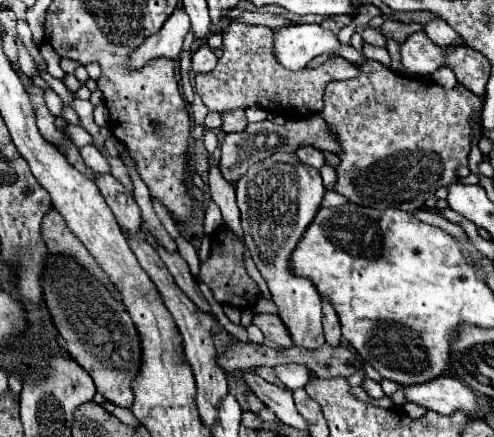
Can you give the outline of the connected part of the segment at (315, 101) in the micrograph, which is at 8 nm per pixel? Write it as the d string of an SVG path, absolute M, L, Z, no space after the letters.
M231 22L229 30L223 34L223 56L217 62L217 68L209 74L195 76L195 92L201 96L203 104L211 112L229 112L245 110L259 104L267 112L277 112L281 116L305 118L313 116L323 106L323 90L331 80L355 78L357 66L345 58L333 58L315 70L285 70L273 58L273 30L267 26L251 26L241 22Z

